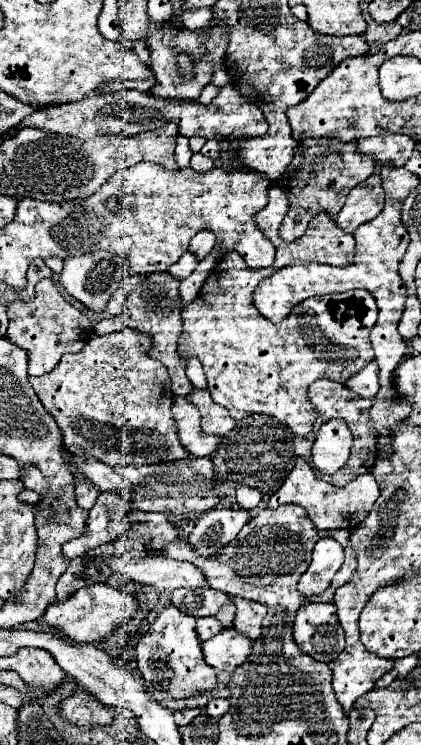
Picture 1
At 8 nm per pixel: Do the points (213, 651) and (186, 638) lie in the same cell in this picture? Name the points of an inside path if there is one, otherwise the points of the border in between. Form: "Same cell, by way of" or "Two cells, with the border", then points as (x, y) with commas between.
Two cells, with the border (201, 643), (202, 652), (206, 664), (208, 664), (208, 666), (213, 666), (221, 674)

